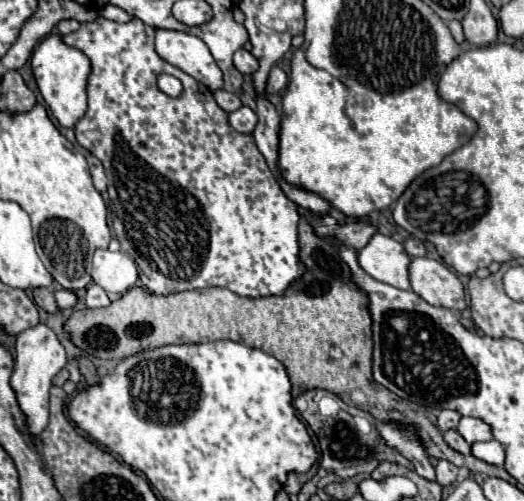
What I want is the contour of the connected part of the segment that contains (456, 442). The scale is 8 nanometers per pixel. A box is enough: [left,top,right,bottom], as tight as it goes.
[444,431,470,455]

